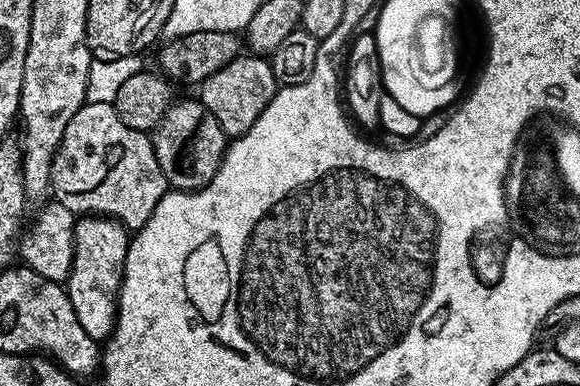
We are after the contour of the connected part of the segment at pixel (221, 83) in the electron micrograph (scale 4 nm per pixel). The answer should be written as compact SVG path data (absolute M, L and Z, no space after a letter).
M240 55L234 57L221 71L213 71L209 79L198 86L197 97L203 105L221 123L228 138L234 139L245 135L253 123L257 123L257 115L269 107L277 88L270 60L263 55Z

